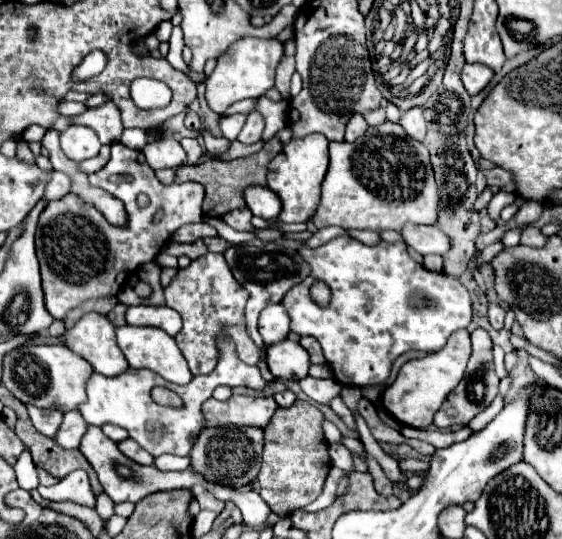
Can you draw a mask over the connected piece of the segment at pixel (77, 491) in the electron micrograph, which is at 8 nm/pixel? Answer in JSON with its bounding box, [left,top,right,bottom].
[38,470,96,506]

